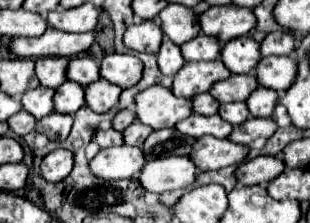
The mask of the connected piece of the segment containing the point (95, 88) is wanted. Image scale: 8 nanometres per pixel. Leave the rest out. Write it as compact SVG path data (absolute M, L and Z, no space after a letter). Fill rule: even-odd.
M103 78L89 84L89 86L85 86L83 90L85 90L87 106L97 114L107 112L113 106L117 106L117 100L119 100L119 94L121 94L121 88L117 88L115 84L109 84Z

